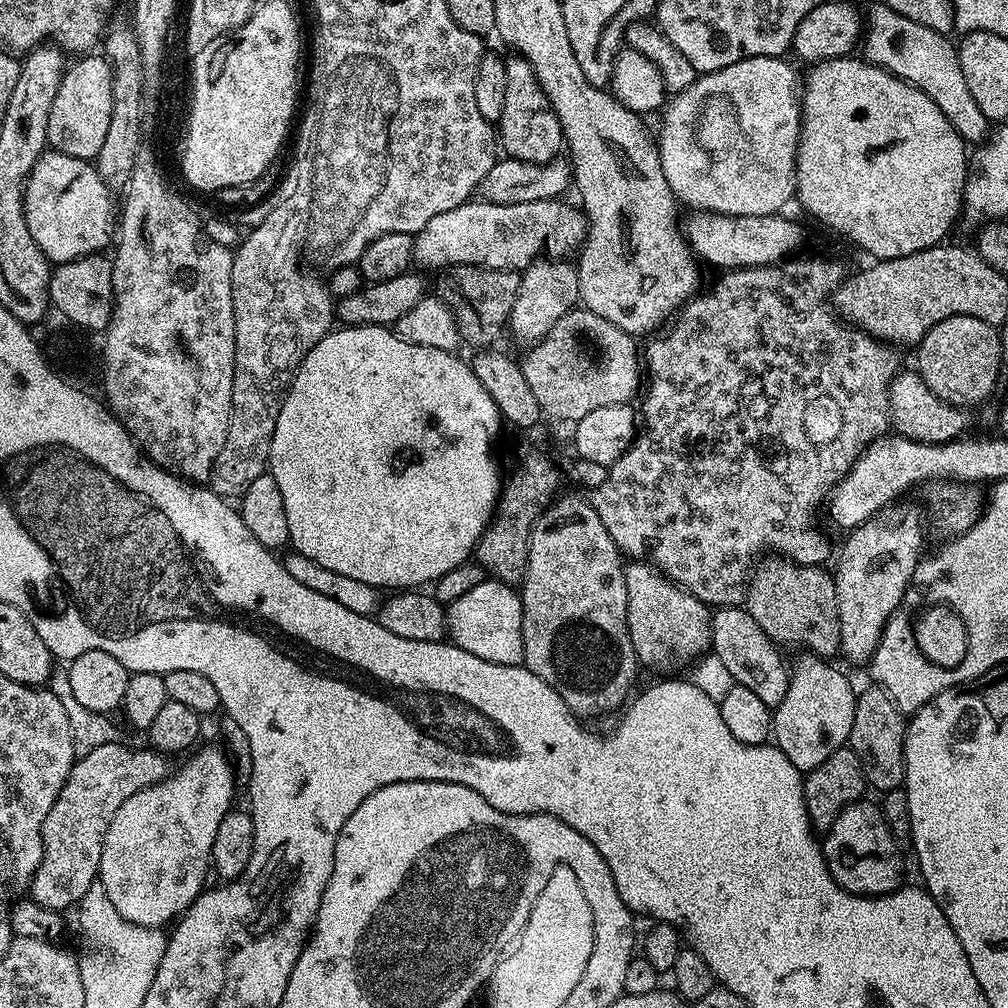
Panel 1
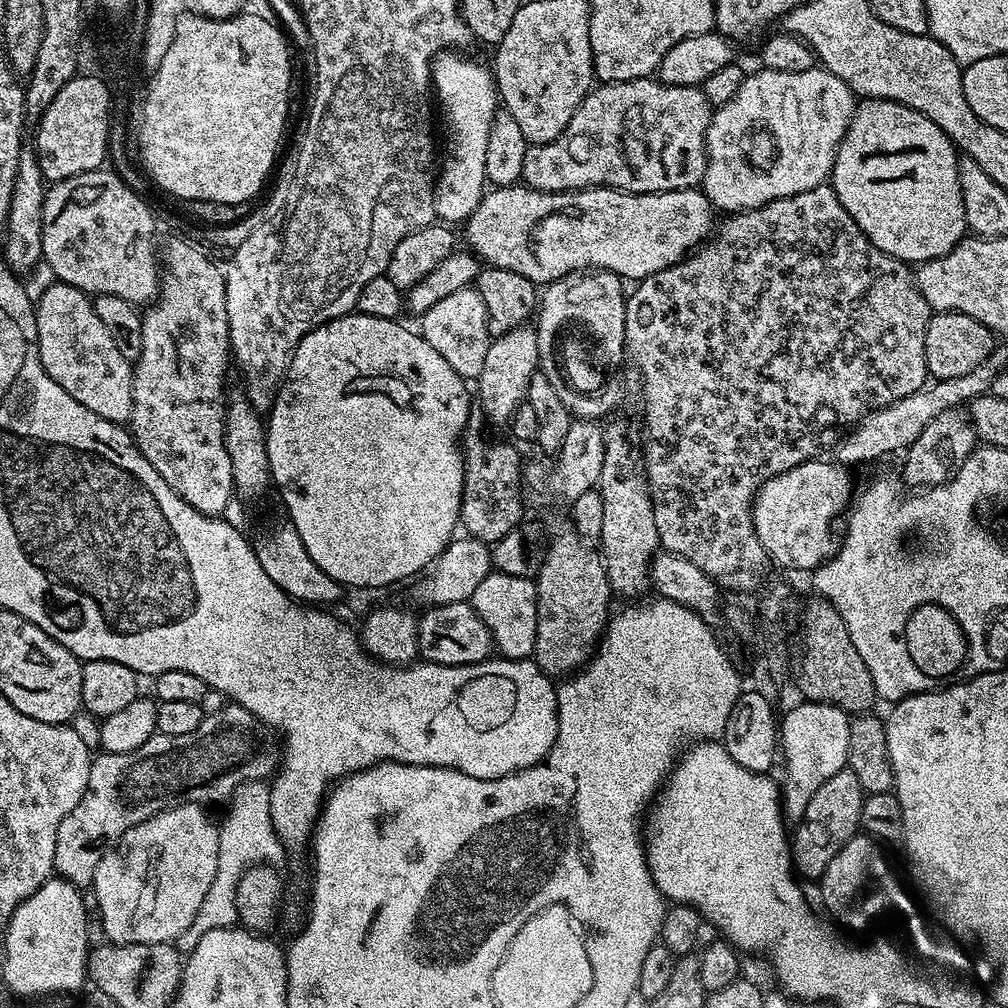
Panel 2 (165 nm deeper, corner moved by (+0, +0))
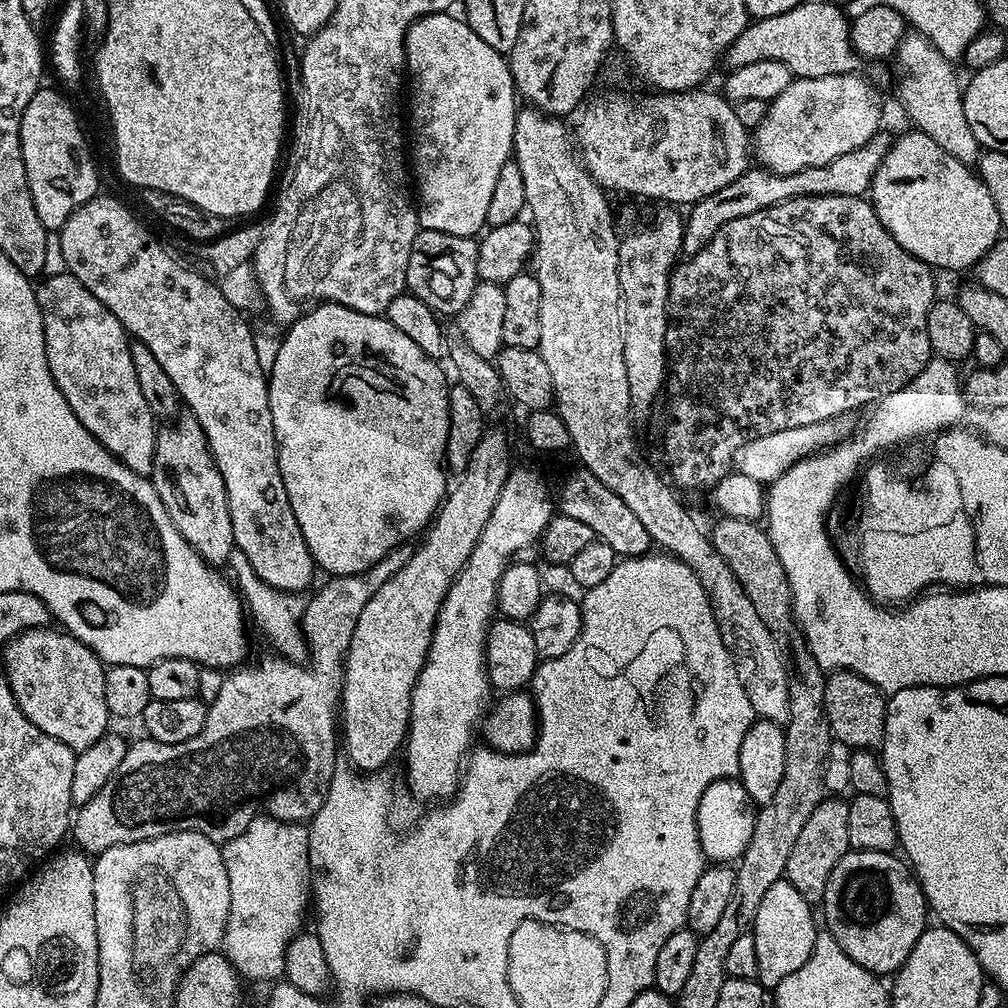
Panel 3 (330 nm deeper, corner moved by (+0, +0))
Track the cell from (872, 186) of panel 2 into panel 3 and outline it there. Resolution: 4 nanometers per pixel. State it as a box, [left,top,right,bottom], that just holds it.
[870,130,1002,269]

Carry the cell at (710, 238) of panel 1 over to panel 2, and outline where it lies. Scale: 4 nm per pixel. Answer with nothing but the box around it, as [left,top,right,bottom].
[463,186,714,286]

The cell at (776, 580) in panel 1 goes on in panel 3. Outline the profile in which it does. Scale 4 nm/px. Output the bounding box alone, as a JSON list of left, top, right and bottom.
[824,670,885,750]

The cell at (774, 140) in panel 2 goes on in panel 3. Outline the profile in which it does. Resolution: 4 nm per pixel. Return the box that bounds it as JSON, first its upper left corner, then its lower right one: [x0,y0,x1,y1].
[751,72,881,176]

